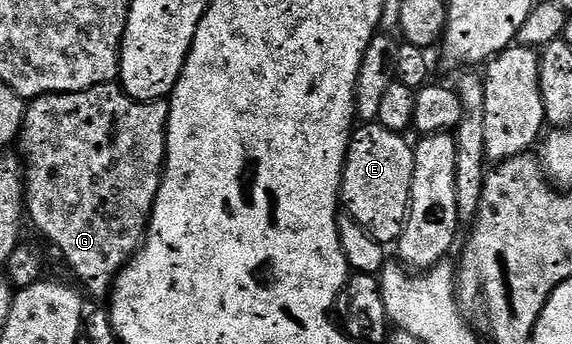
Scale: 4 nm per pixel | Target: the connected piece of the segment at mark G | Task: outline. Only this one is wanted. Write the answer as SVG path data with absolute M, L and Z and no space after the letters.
M115 82L100 83L85 91L71 91L61 95L40 95L27 104L24 112L24 123L20 126L18 144L24 150L22 154L22 178L24 180L24 202L26 215L32 223L60 250L62 258L68 262L68 267L84 282L83 290L96 299L107 300L110 288L121 267L132 260L132 256L140 250L148 229L148 221L152 218L152 206L156 200L156 191L160 188L161 171L164 165L164 142L168 136L168 103L153 101L141 103L132 99Z

